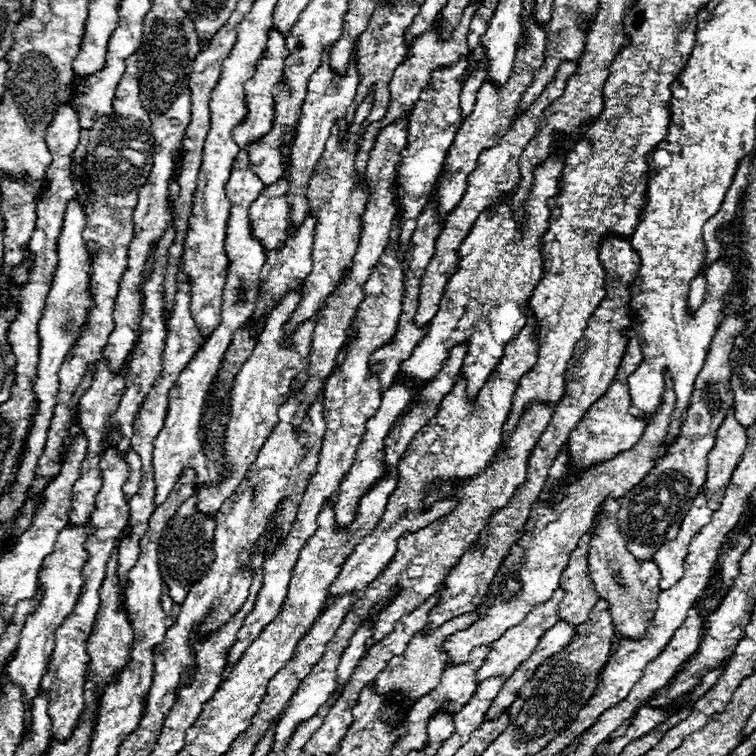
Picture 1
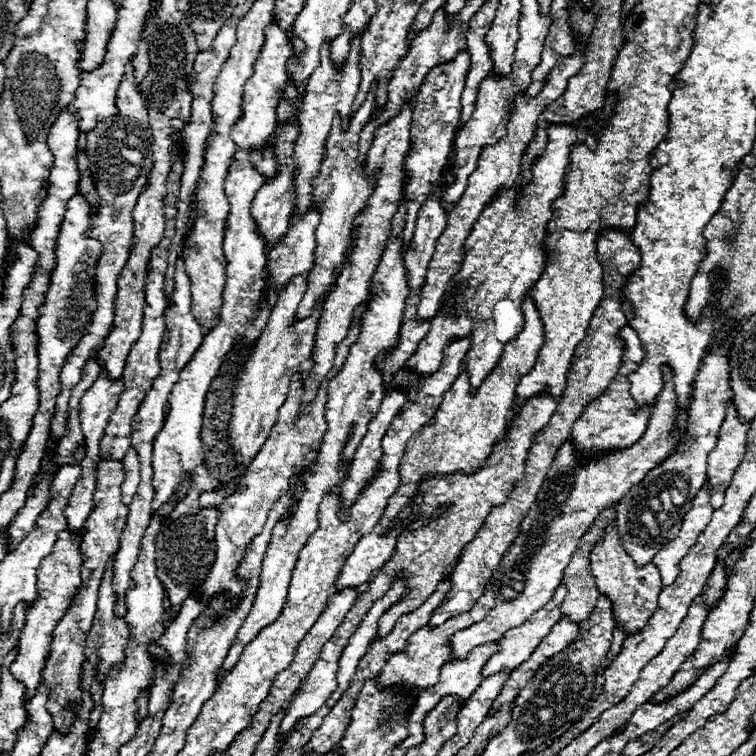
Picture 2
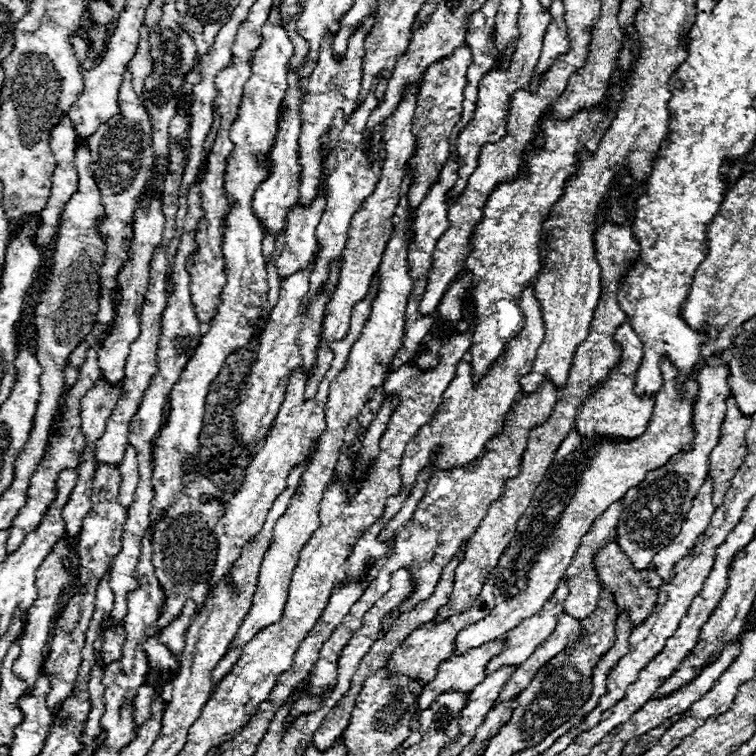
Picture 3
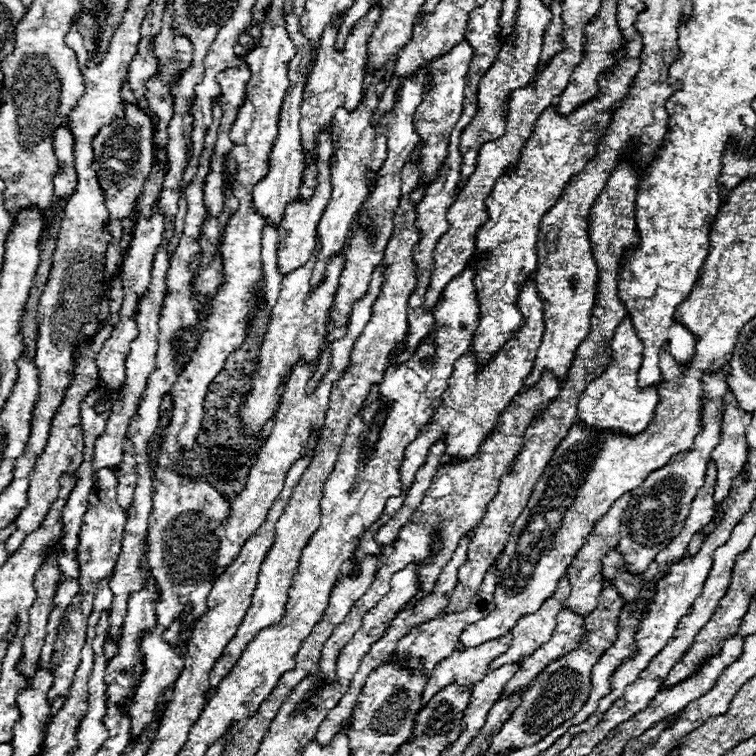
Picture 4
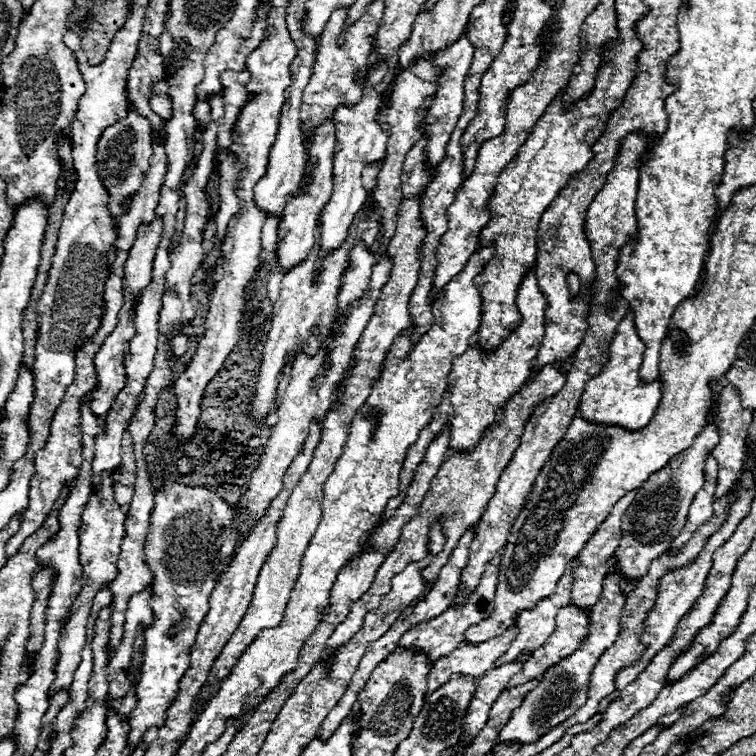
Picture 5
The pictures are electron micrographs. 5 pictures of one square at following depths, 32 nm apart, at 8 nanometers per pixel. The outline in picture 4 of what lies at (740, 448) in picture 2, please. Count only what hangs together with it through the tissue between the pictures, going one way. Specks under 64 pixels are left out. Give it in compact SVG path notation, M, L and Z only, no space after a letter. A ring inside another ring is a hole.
M728 388L724 394L724 410L722 410L722 422L720 422L720 444L712 450L712 460L716 460L716 492L714 502L722 502L730 488L732 480L740 474L748 444L746 444L746 428L752 420L752 412L746 412L740 408L734 392Z

